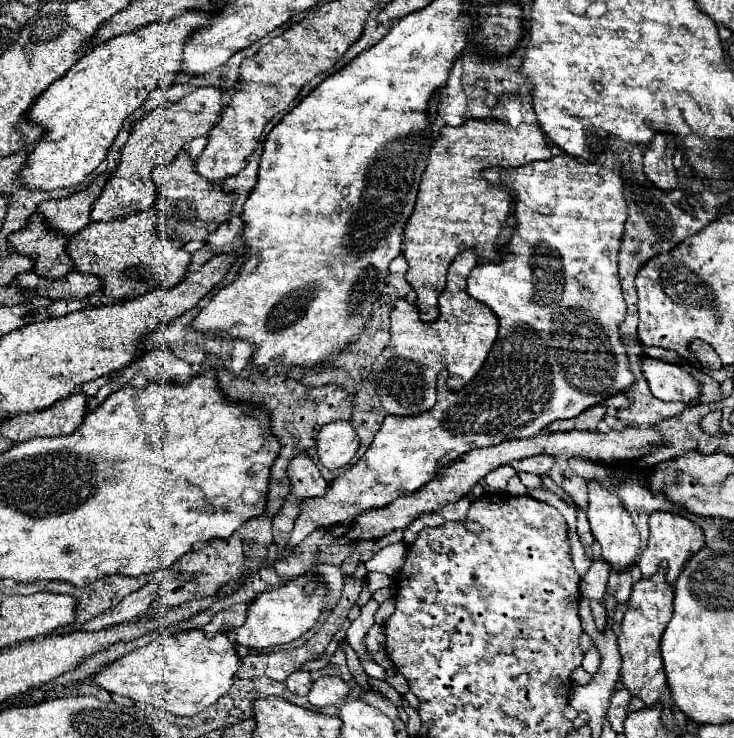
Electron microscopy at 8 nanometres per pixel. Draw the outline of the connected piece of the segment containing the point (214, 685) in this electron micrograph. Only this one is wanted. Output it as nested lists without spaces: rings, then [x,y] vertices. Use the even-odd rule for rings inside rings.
[[[185,630],[173,636],[159,636],[145,648],[137,648],[123,658],[103,666],[95,674],[95,682],[113,692],[131,698],[133,702],[151,704],[175,716],[195,716],[227,694],[233,676],[239,668],[239,656],[225,632],[215,638],[205,638],[201,630]]]

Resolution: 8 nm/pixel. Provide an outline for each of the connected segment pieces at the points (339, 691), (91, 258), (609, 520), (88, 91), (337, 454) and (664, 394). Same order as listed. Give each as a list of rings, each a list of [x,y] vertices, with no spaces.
[[[321,676],[313,682],[309,690],[309,702],[317,708],[331,706],[331,704],[343,704],[343,700],[349,696],[349,684],[345,684],[337,676]]]
[[[147,208],[143,212],[137,212],[127,218],[111,220],[111,222],[89,222],[85,228],[75,232],[69,238],[67,254],[73,260],[73,268],[85,274],[95,274],[103,282],[103,294],[113,298],[135,298],[139,294],[145,294],[153,288],[173,288],[177,286],[189,266],[191,256],[173,240],[165,240],[159,236],[159,208]]]
[[[589,482],[589,510],[587,510],[587,518],[589,518],[589,524],[591,524],[591,532],[595,536],[595,540],[599,542],[601,546],[601,556],[603,560],[609,564],[611,570],[615,572],[625,572],[629,570],[633,564],[635,564],[635,558],[639,554],[639,532],[629,516],[629,512],[623,508],[621,500],[599,488],[597,482]]]
[[[185,14],[175,20],[161,20],[147,24],[135,32],[115,36],[99,46],[93,48],[87,56],[83,56],[77,64],[73,64],[65,76],[55,80],[27,110],[25,118],[43,130],[41,140],[33,146],[19,172],[19,184],[31,190],[57,190],[57,188],[71,188],[83,182],[105,158],[107,150],[113,144],[123,120],[141,106],[141,102],[153,92],[155,88],[169,88],[179,72],[183,42],[195,30],[207,24],[207,14]]]
[[[349,422],[325,424],[317,436],[317,456],[323,468],[345,468],[359,448],[359,438]]]
[[[643,356],[641,372],[651,388],[651,394],[659,400],[673,400],[689,404],[689,400],[699,396],[699,382],[691,374],[673,362],[663,362],[657,358]]]

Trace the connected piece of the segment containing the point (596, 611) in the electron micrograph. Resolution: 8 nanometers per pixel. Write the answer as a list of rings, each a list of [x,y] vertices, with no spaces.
[[[591,600],[591,612],[593,612],[593,618],[595,618],[595,624],[599,630],[603,630],[605,626],[605,604],[599,602],[599,600]]]

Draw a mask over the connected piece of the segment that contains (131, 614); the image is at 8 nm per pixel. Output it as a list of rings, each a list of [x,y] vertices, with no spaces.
[[[149,582],[145,584],[137,594],[133,596],[127,596],[119,606],[99,614],[95,620],[89,620],[87,624],[83,624],[83,630],[101,630],[101,628],[107,628],[107,626],[113,626],[113,624],[119,624],[119,622],[127,622],[127,620],[133,620],[133,618],[139,618],[147,612],[149,604],[153,602],[155,594],[159,590],[159,584],[157,582]]]

